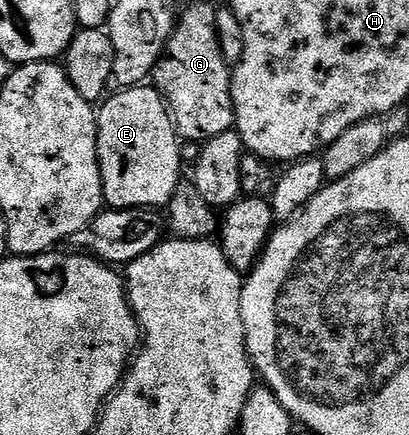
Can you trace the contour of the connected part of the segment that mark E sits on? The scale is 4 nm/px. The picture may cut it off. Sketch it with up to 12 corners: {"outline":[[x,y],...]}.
{"outline":[[155,86],[109,94],[96,140],[104,202],[167,208],[182,143]]}

